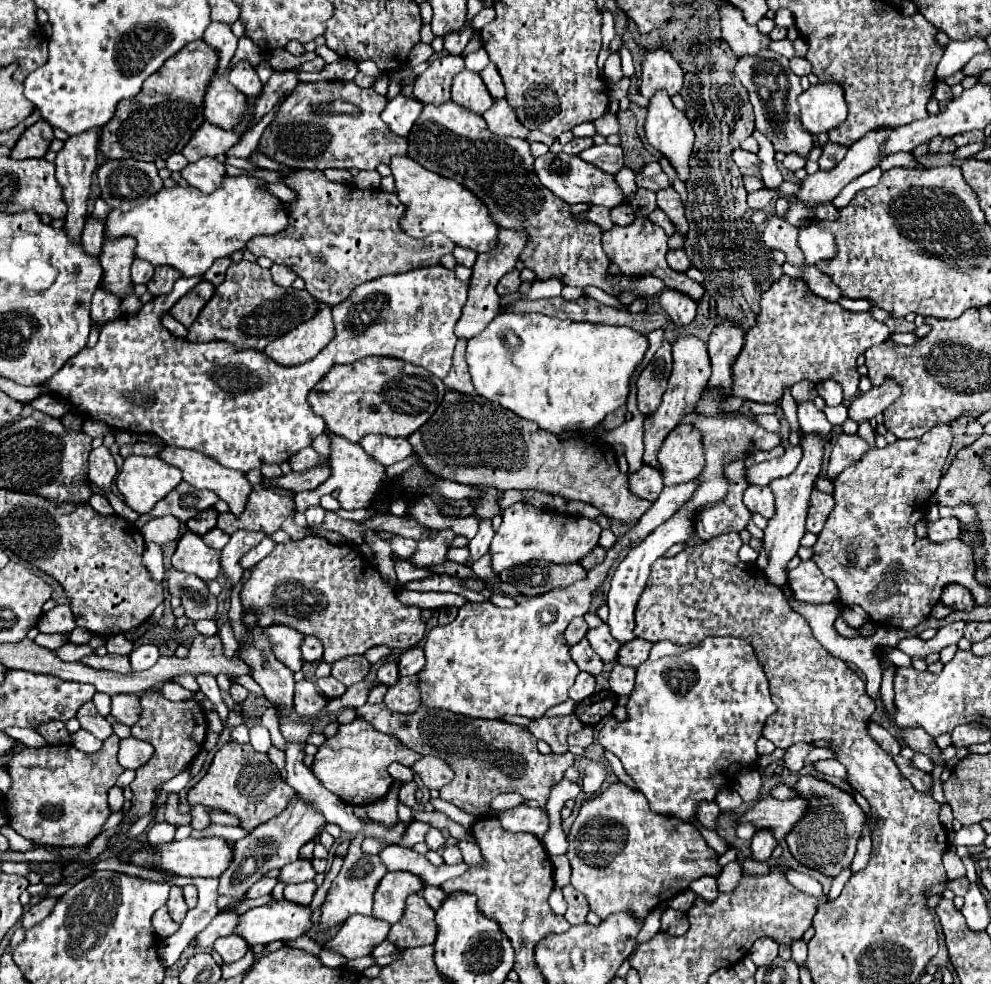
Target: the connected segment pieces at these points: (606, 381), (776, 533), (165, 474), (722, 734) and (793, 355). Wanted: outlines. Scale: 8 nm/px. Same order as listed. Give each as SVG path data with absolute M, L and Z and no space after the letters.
M500 312L478 336L468 340L466 362L476 392L512 410L524 420L536 422L552 434L592 430L602 424L606 414L626 404L632 372L642 362L648 348L646 336L624 328L592 322L558 320L544 314Z
M804 434L804 438L800 440L800 446L804 450L804 456L800 464L796 466L794 474L770 482L770 488L774 490L774 496L776 496L776 514L768 520L768 526L764 530L764 548L770 558L768 566L764 568L764 574L768 576L770 584L780 588L786 584L786 564L796 556L800 538L806 534L804 522L806 522L808 502L810 502L810 494L814 490L814 484L824 460L824 440L820 434Z
M132 456L126 458L118 476L116 488L124 496L124 504L138 514L146 514L182 482L182 472L168 466L160 458Z
M706 638L694 646L658 642L636 672L636 686L626 706L628 718L624 722L608 718L598 732L598 740L620 758L654 812L690 822L696 816L698 802L712 802L718 788L728 784L740 768L755 765L756 740L762 736L766 718L776 710L766 674L754 658L752 646L738 638Z
M782 276L776 286L770 286L762 296L762 310L756 318L756 326L744 336L742 354L734 362L734 396L768 404L776 402L784 394L784 388L800 380L822 382L826 378L832 378L842 386L846 400L852 400L858 394L860 374L856 370L856 358L870 346L886 342L890 336L888 326L884 322L876 322L868 312L848 312L840 304L826 302L814 294L810 298L802 298L802 290L808 290L808 286Z

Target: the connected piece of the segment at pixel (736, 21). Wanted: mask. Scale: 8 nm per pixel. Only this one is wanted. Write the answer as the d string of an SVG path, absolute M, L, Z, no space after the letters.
M720 2L718 10L722 16L722 36L736 56L756 56L760 50L768 48L770 36L760 34L756 26L750 26L738 8Z

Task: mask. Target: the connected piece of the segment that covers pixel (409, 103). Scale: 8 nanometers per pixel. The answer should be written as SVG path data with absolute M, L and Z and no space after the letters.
M398 94L396 98L392 98L386 106L386 110L382 112L382 120L390 126L390 130L398 136L408 136L410 128L414 126L414 122L418 120L420 112L422 112L422 104L414 98L402 96Z

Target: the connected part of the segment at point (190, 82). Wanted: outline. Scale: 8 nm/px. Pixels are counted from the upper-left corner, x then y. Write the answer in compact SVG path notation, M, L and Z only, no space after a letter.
M204 40L190 42L190 46L185 46L174 54L174 58L166 62L166 66L162 66L158 72L148 77L146 86L142 86L142 94L138 94L138 98L122 102L114 118L102 128L102 136L100 136L102 154L106 158L134 158L134 160L154 162L158 158L166 160L172 154L182 152L182 148L190 142L194 132L206 122L202 114L204 94L216 74L216 68L218 68L218 52L212 46L208 46Z

